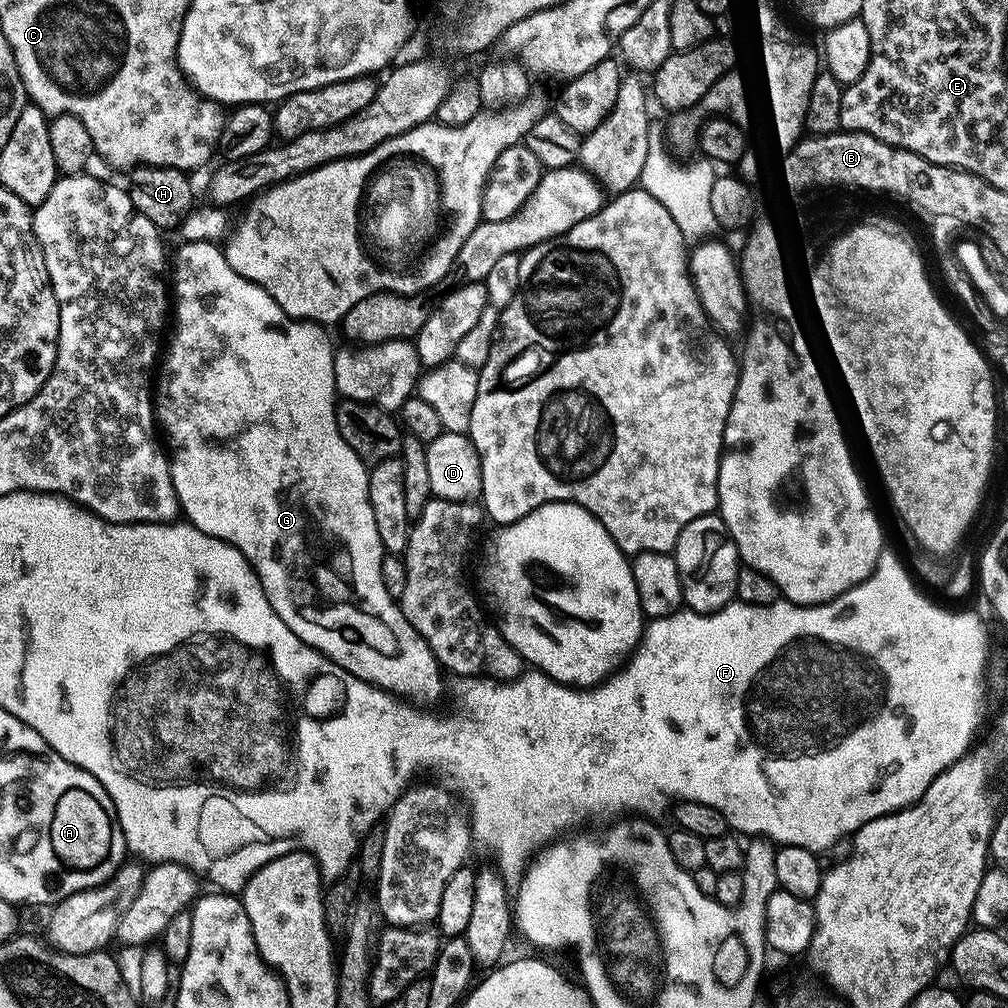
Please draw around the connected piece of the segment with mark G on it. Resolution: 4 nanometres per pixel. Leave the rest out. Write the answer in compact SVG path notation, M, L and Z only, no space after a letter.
M193 240L179 246L181 248L177 250L176 257L173 260L171 257L170 260L170 288L174 293L176 329L172 332L172 341L169 344L167 341L166 351L154 380L154 420L166 441L168 469L172 475L172 485L183 519L202 530L202 534L210 534L227 544L233 544L247 558L262 586L264 599L270 602L274 614L278 614L280 618L280 623L285 624L288 631L295 633L299 640L305 640L311 648L317 648L327 660L333 660L339 668L354 674L362 682L372 684L383 692L391 692L404 702L411 701L416 706L434 703L444 692L444 680L440 677L442 665L430 650L430 646L418 634L418 630L414 630L414 626L406 622L404 611L383 585L380 567L386 551L378 536L374 510L371 509L370 496L367 494L370 468L358 458L358 454L354 454L354 450L350 450L346 438L342 438L338 430L338 393L332 361L334 347L332 348L327 334L324 333L327 331L318 323L289 317L273 297L262 290L262 286L242 278L242 274L238 274L234 266L226 262L224 255L218 254L217 245L213 241Z

